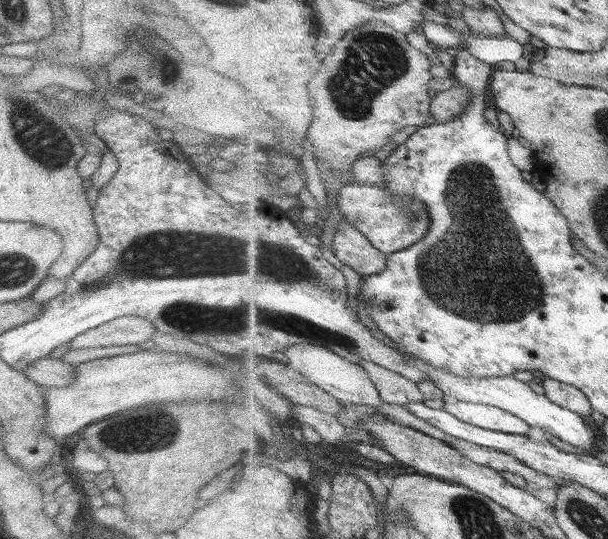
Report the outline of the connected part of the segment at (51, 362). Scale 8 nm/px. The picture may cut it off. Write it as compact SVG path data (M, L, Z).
M51 356L33 361L20 373L23 373L34 384L44 388L66 387L76 379L74 365Z

